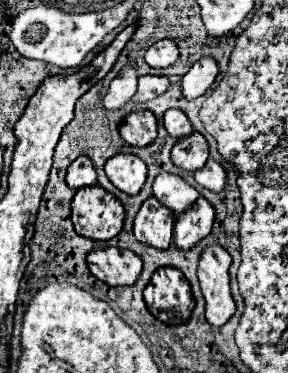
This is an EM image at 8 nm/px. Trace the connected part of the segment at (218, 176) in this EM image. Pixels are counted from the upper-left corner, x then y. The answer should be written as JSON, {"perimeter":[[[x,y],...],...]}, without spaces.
{"perimeter":[[[207,160],[207,164],[201,168],[201,170],[197,170],[197,172],[193,172],[193,176],[195,176],[195,180],[203,186],[203,188],[207,188],[207,190],[211,190],[211,192],[221,192],[223,188],[225,188],[225,180],[227,180],[227,174],[225,174],[225,170],[221,168],[221,164],[217,164],[215,160]]]}

